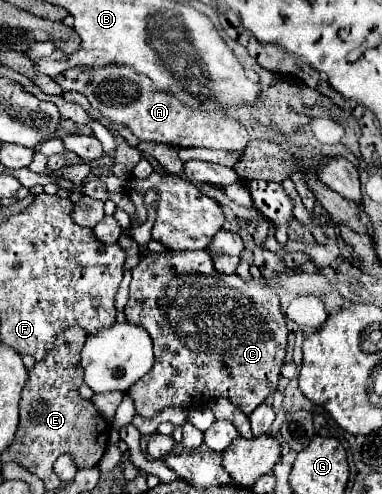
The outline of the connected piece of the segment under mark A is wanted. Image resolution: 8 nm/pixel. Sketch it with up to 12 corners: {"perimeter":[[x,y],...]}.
{"perimeter":[[132,66],[54,78],[144,142],[242,152],[244,124],[198,112]]}

